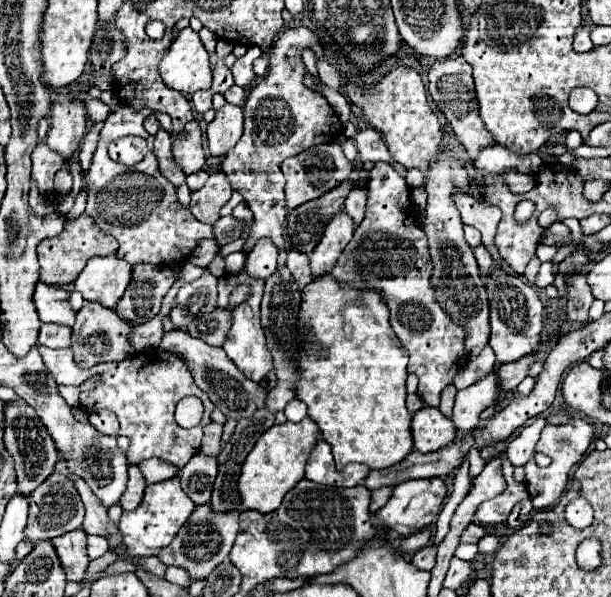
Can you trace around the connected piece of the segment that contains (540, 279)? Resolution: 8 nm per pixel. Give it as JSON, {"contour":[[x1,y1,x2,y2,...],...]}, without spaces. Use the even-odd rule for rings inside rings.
{"contour":[[541,263,534,284,540,288,545,288,553,284,553,279,555,279,555,275,553,275,553,265,551,265,551,263]]}

